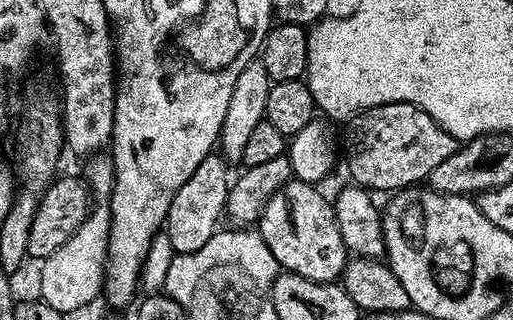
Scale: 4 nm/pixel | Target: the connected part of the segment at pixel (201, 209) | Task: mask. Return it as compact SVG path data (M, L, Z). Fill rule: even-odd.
M212 153L196 165L196 173L180 185L176 197L172 197L172 205L166 214L164 232L171 239L172 249L175 255L194 253L199 251L219 230L226 206L226 192L228 190L228 178L226 179L227 160L221 154Z

